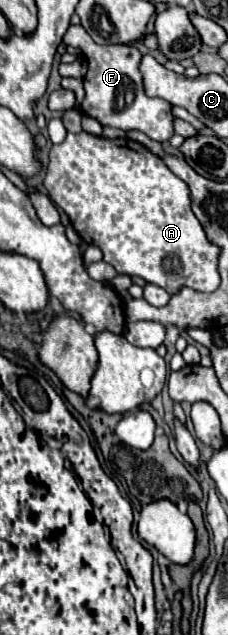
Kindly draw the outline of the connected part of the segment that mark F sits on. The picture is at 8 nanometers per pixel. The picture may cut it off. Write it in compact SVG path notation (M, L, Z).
M71 25L63 37L67 46L79 47L89 63L89 71L83 79L85 99L99 103L99 123L103 127L117 127L123 131L141 131L153 141L169 141L173 137L173 105L163 99L151 99L143 89L143 75L139 71L139 61L143 55L137 47L129 45L97 45L81 25Z

